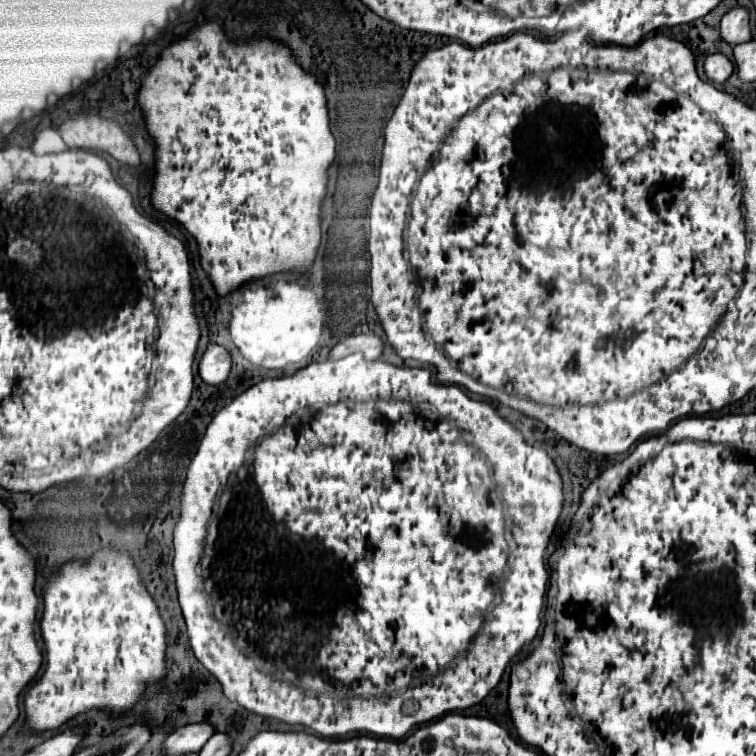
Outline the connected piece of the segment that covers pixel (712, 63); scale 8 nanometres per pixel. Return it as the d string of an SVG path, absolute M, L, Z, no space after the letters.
M713 53L713 55L707 55L707 57L705 57L703 71L705 71L705 75L707 75L709 81L713 81L713 83L723 83L723 81L733 73L733 63L731 63L725 55Z

